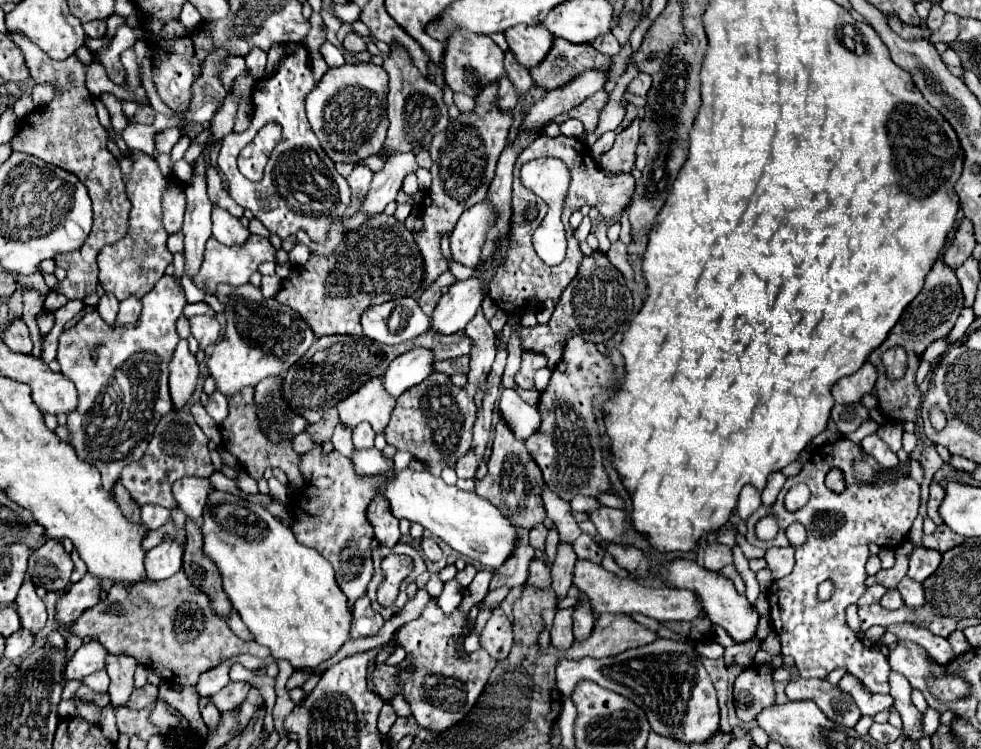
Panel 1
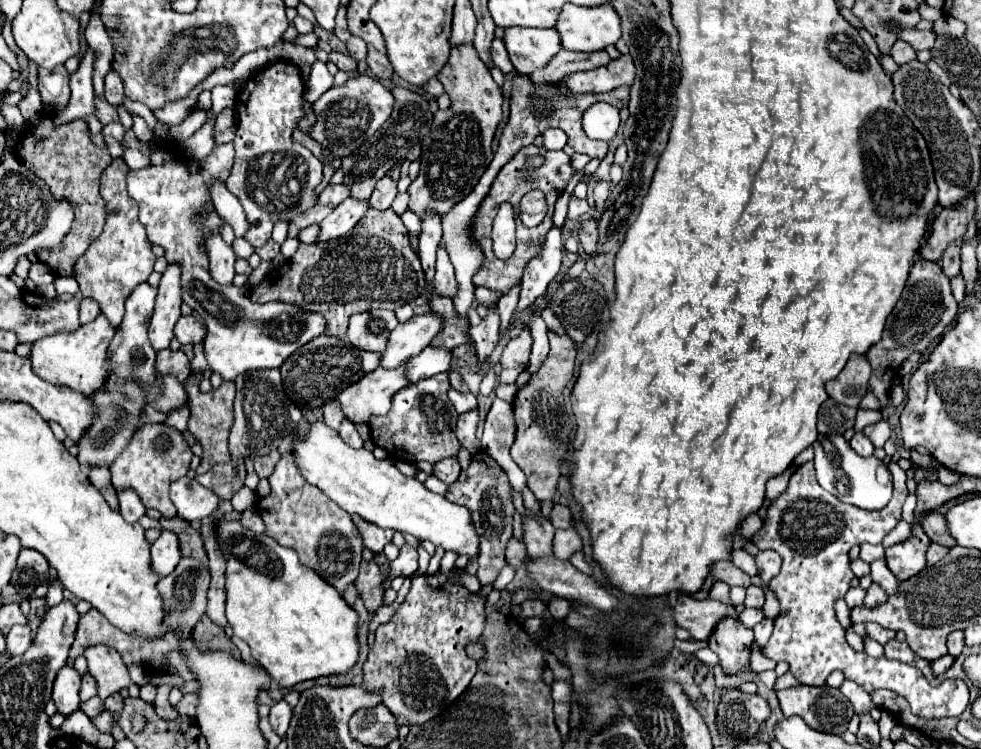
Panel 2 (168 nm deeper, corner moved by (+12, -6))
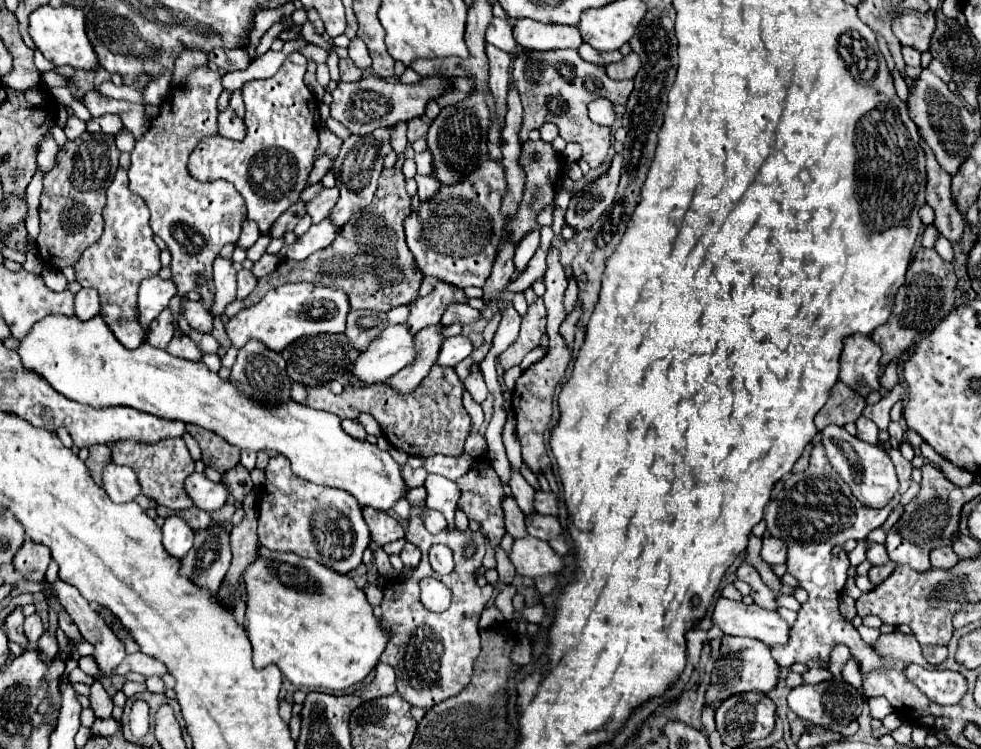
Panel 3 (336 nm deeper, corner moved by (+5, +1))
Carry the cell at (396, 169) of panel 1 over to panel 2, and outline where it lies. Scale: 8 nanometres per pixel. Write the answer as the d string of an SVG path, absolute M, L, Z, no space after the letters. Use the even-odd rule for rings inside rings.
M352 196L346 198L340 206L336 206L336 210L328 218L324 218L318 240L324 242L324 240L346 236L358 224L358 220L364 218L368 208L370 208L368 200L356 200Z

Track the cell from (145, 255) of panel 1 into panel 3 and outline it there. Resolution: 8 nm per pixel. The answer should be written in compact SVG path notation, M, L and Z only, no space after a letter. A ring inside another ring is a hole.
M119 169L113 183L107 189L107 205L103 209L105 229L97 243L87 247L81 259L73 265L75 279L81 287L93 287L99 293L99 315L111 327L113 335L127 349L137 349L145 341L145 329L139 325L137 289L147 277L159 273L159 247L153 243L153 231L149 227L149 209L137 195L129 191L127 171Z

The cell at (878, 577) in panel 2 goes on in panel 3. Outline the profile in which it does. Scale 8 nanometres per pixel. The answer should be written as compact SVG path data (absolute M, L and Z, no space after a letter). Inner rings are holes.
M867 539L867 551L865 551L865 557L871 565L883 565L889 561L887 557L887 551L885 551L885 545L881 543L875 543L875 541L869 541Z

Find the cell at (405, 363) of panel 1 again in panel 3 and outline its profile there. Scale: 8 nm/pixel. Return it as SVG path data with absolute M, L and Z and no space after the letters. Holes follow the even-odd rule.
M455 335L445 339L443 349L439 351L437 357L437 365L445 365L445 367L455 367L459 361L463 361L465 357L469 357L473 351L473 343L465 337L465 335Z

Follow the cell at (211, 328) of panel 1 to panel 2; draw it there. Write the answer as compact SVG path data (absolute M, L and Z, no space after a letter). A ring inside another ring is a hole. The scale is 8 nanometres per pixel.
M182 316L174 326L174 336L180 340L180 344L196 344L204 340L206 330L204 324L194 316Z

